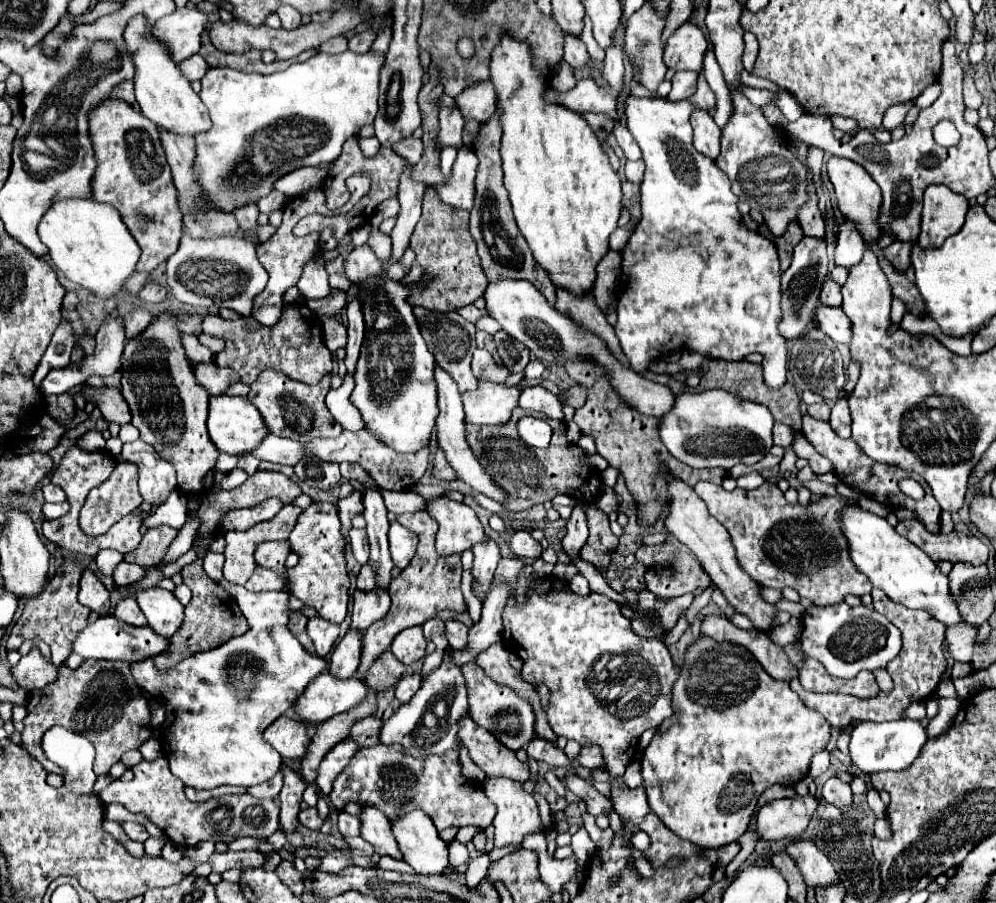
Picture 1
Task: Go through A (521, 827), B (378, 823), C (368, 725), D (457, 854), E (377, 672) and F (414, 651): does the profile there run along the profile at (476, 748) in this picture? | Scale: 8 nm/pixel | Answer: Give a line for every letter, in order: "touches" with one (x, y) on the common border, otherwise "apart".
A: touches (505, 777)
B: apart
C: apart
D: apart
E: apart
F: apart

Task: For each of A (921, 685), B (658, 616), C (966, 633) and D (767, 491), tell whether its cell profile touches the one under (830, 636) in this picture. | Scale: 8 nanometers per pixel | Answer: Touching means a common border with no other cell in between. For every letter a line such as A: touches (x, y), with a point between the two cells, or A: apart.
A: touches (896, 627)
B: apart
C: apart
D: touches (826, 605)

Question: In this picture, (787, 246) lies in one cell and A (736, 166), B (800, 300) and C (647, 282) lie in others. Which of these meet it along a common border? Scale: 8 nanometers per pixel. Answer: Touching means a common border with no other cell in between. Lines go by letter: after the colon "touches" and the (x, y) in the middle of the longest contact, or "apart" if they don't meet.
A: touches (786, 228)
B: touches (791, 254)
C: touches (778, 257)

